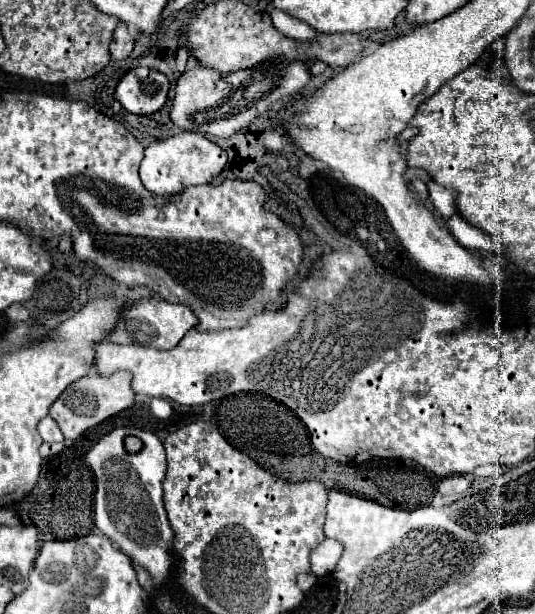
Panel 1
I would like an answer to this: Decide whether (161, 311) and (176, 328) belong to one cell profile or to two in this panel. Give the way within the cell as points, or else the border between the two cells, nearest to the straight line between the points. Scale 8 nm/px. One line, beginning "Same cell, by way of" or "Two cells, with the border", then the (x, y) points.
Same cell, by way of (171, 318)

